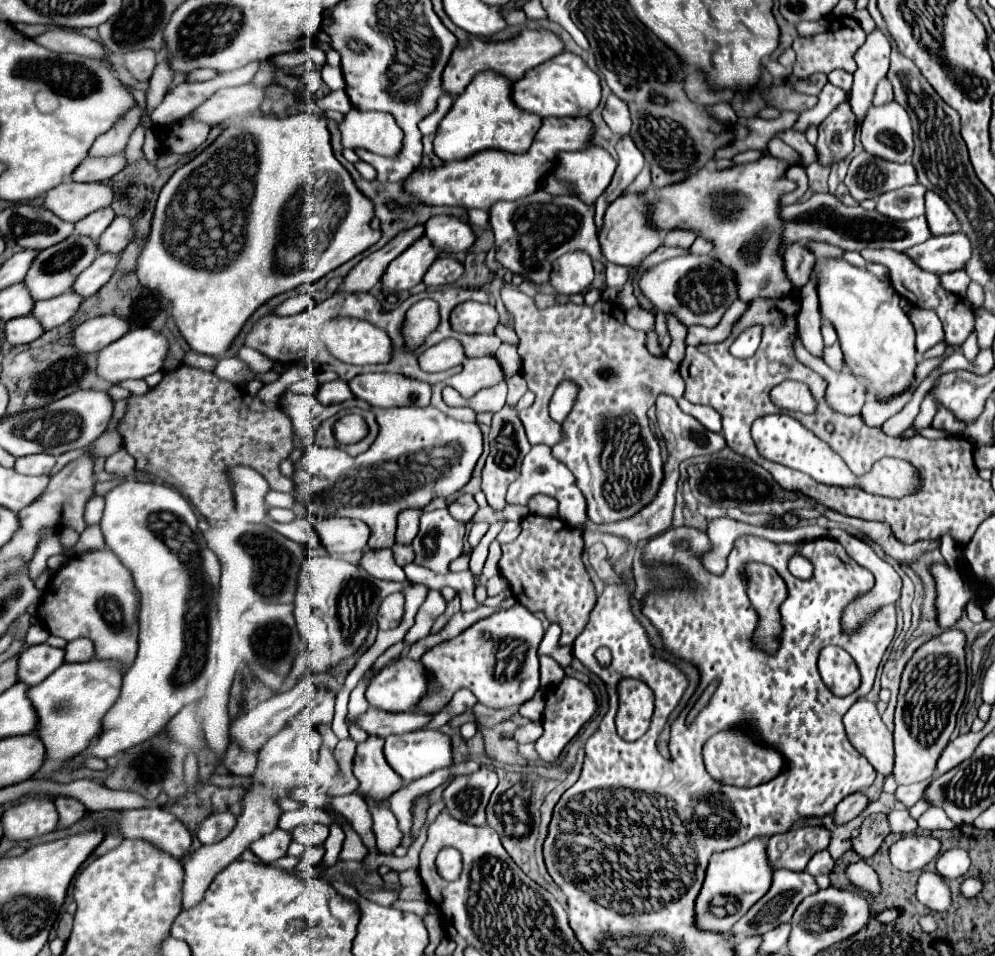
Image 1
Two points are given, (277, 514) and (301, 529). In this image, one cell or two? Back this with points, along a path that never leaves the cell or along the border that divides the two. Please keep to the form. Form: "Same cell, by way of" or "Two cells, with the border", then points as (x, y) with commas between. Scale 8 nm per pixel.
Two cells, with the border (267, 520), (280, 523), (289, 523), (292, 522), (298, 515)

